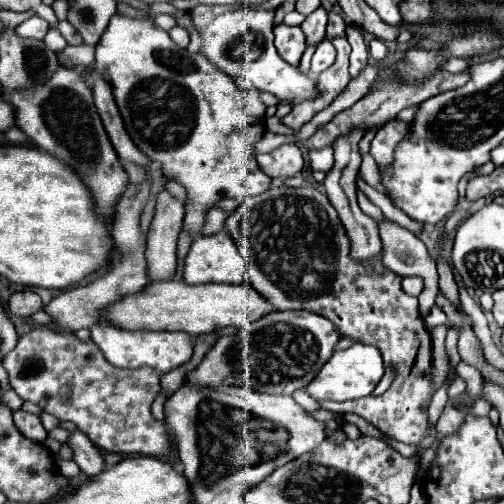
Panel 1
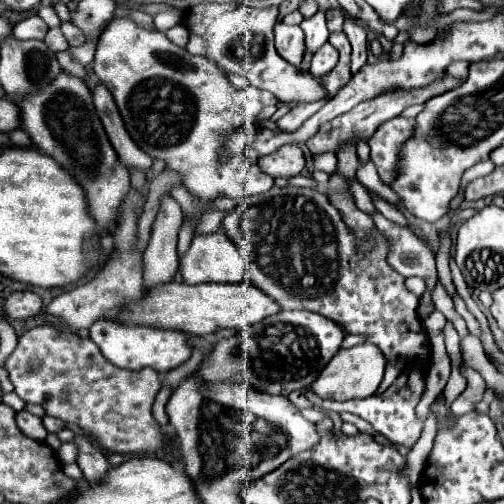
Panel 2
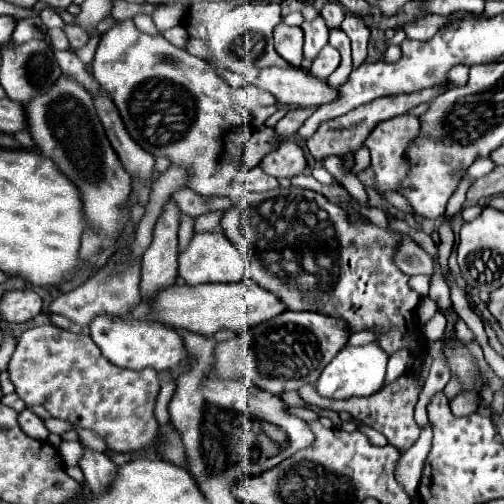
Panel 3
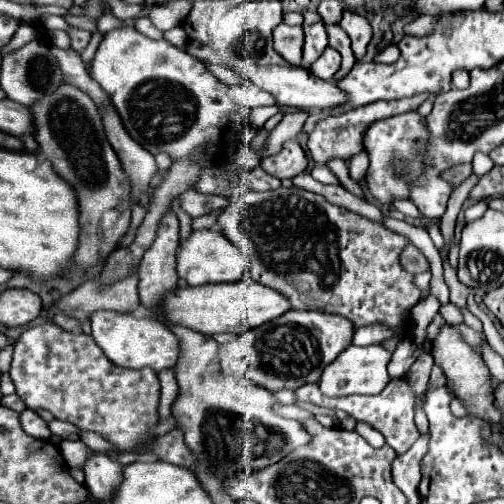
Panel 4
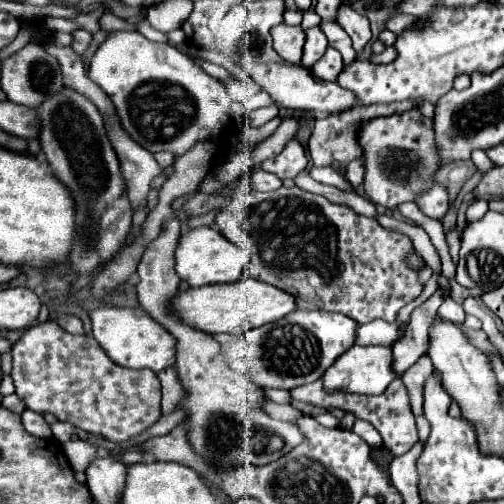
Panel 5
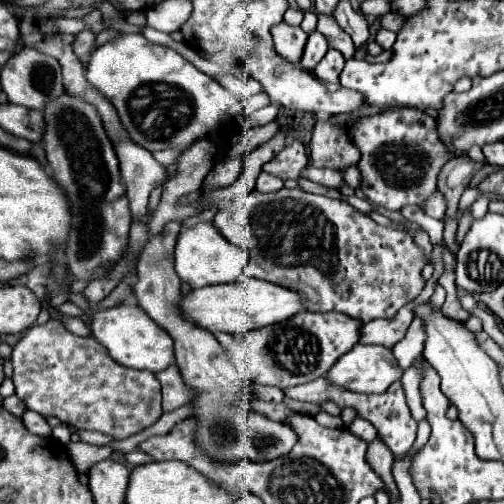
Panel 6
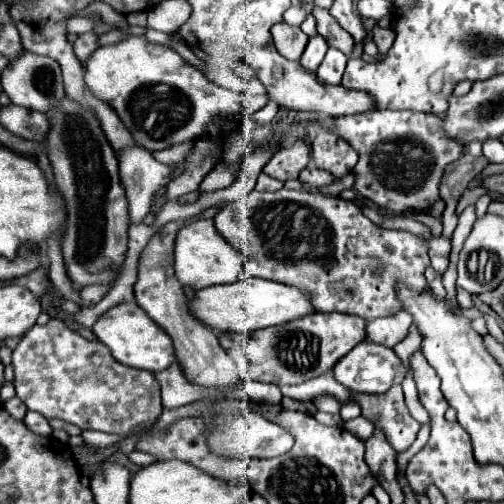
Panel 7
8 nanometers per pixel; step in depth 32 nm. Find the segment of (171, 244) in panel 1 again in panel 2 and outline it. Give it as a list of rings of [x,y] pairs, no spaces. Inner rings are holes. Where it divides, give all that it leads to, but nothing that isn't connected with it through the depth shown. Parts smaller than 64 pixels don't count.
[[[164,196],[156,222],[152,226],[150,244],[144,250],[144,292],[158,284],[168,284],[178,272],[176,240],[182,224],[180,204],[172,196]]]

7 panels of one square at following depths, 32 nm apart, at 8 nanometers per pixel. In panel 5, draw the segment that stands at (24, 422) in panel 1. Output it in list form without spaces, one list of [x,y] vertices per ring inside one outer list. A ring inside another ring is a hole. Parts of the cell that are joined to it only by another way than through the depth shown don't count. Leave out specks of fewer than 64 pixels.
[[[24,410],[22,412],[22,424],[32,436],[40,436],[40,438],[50,438],[52,436],[52,430],[48,432],[48,424],[46,424],[42,414],[36,414],[32,410]]]

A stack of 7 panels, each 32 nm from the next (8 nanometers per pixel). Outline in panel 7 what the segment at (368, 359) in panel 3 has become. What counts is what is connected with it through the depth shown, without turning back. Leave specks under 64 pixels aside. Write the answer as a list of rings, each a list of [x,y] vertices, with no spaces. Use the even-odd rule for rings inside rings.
[[[362,342],[358,344],[352,352],[348,352],[342,360],[336,362],[334,366],[334,378],[350,388],[352,392],[368,392],[368,394],[384,394],[388,392],[394,384],[402,384],[402,380],[408,374],[408,366],[398,358],[394,348],[376,344],[376,342]]]

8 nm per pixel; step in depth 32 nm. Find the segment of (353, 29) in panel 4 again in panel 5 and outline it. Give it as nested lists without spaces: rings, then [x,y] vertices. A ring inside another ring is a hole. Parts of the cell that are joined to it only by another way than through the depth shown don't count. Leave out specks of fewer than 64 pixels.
[[[340,4],[338,14],[336,14],[336,22],[348,32],[348,36],[354,42],[354,50],[362,52],[362,48],[366,46],[366,42],[370,40],[370,22],[366,16],[362,16],[360,12],[352,10],[350,4]]]

